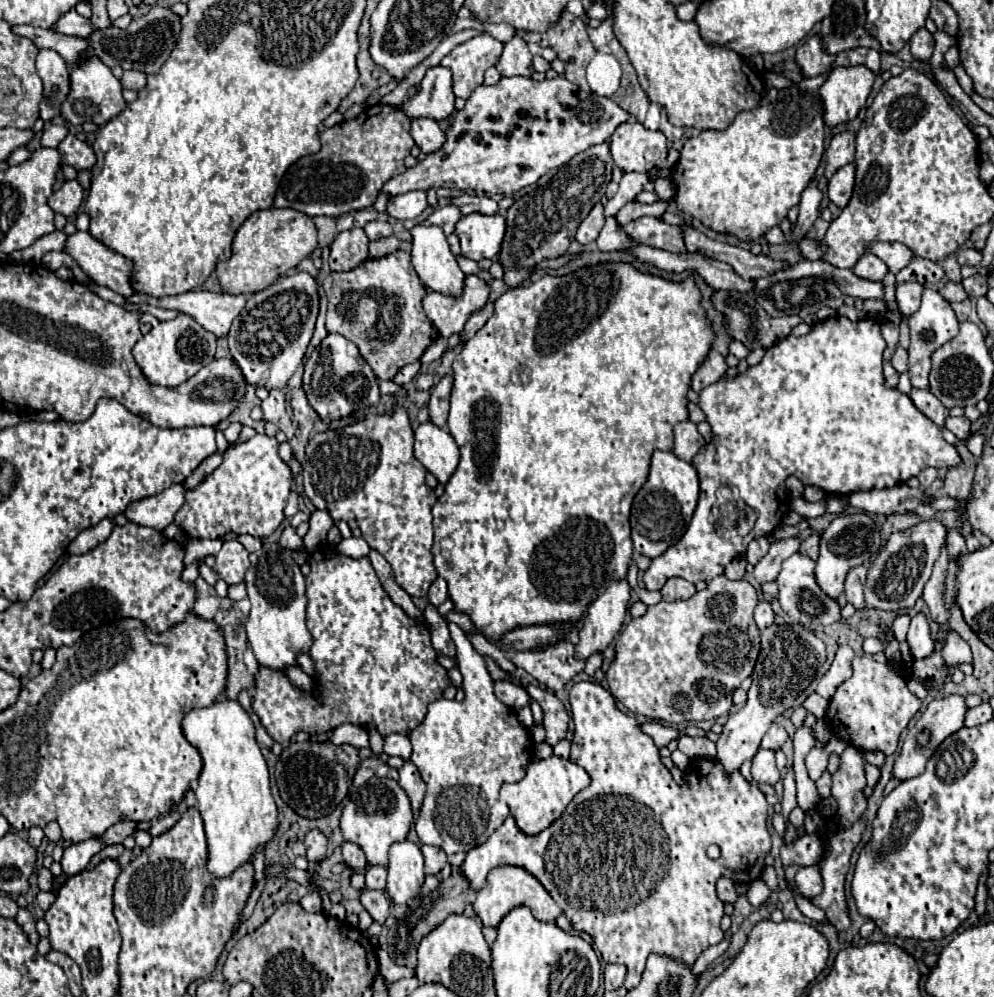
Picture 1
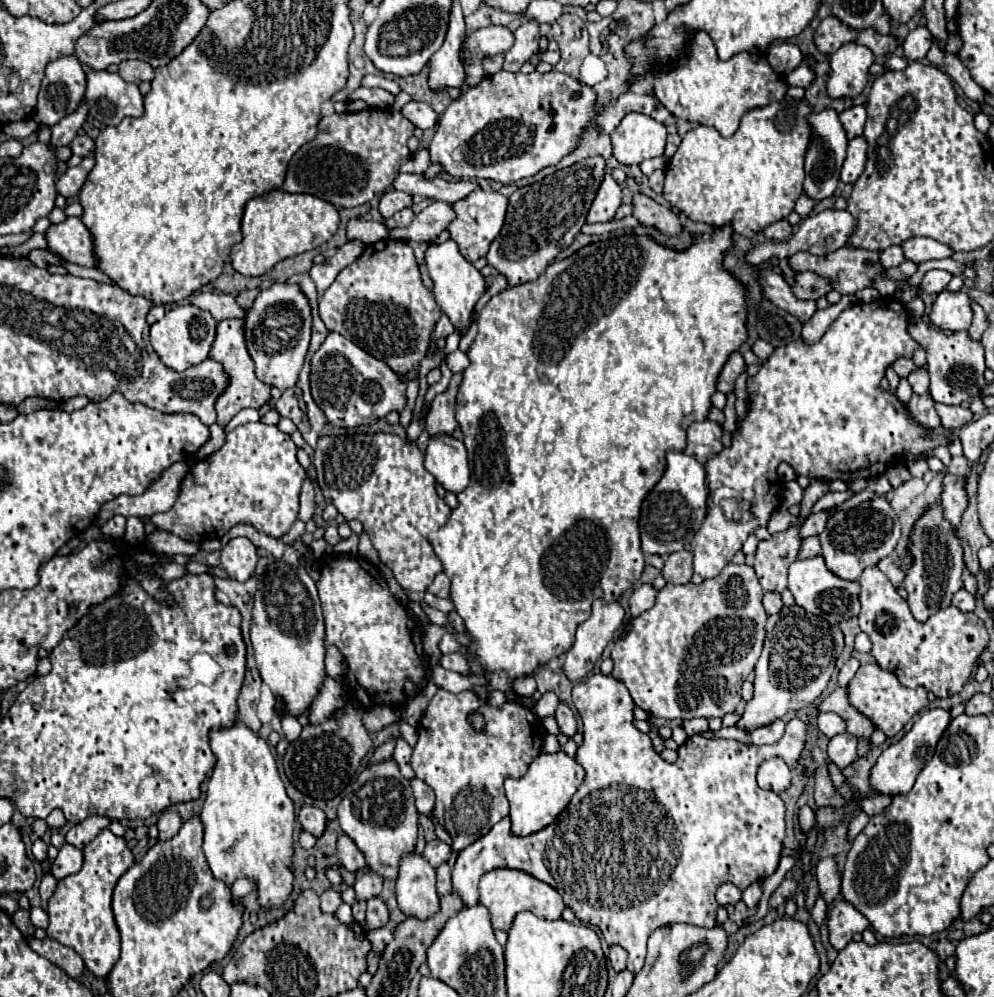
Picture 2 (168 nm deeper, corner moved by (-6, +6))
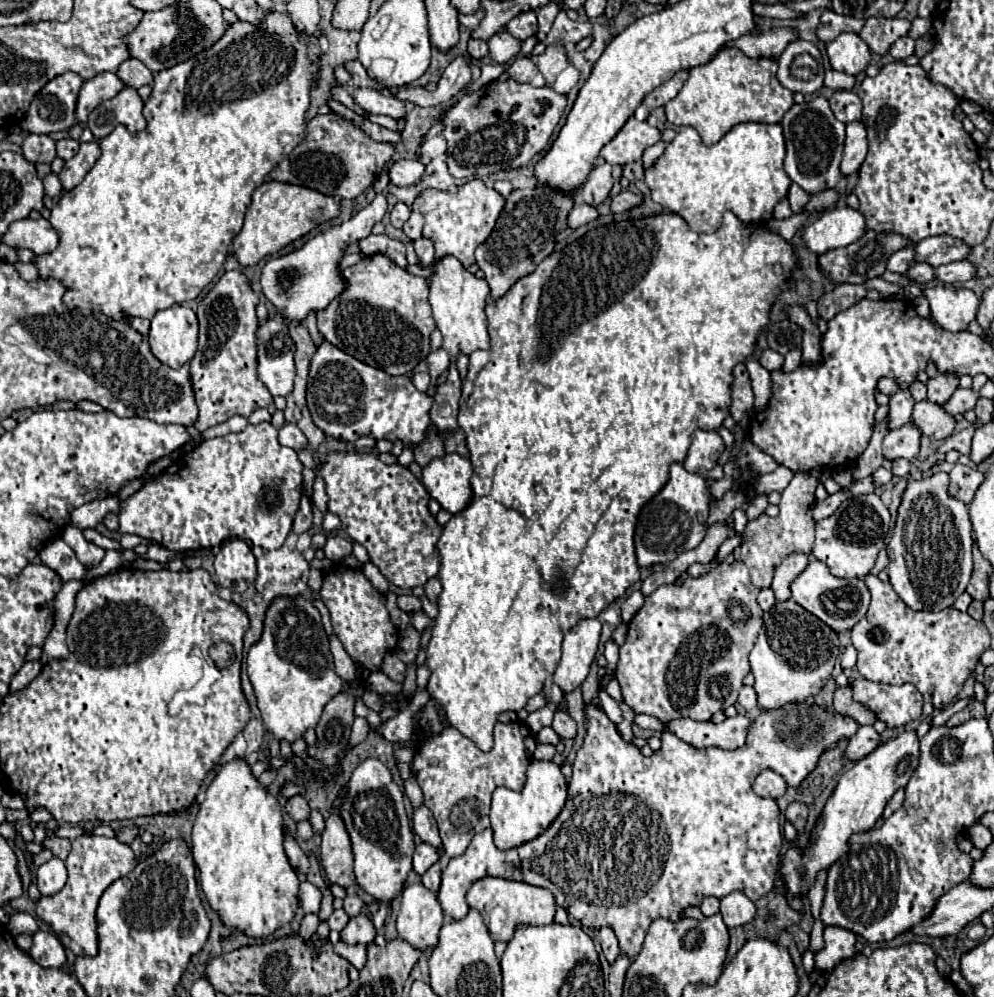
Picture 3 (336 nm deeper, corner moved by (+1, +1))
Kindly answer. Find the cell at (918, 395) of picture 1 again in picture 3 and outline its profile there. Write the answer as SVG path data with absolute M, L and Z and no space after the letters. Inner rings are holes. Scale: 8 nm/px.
M910 421L910 423L898 427L898 431L890 431L884 437L882 449L884 449L886 459L898 459L898 457L914 459L920 451L920 431L918 431L918 427L914 427L914 423Z

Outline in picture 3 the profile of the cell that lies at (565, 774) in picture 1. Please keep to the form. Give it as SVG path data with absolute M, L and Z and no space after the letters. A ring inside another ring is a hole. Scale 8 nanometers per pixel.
M532 761L526 771L526 785L522 791L498 787L492 795L492 831L498 849L512 849L538 837L562 811L566 803L566 779L554 761Z

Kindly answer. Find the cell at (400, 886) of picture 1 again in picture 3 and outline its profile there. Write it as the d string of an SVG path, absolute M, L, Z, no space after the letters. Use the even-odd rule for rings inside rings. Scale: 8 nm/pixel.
M422 883L404 887L400 895L398 913L398 935L410 945L428 951L438 943L438 931L442 927L442 907L432 891Z

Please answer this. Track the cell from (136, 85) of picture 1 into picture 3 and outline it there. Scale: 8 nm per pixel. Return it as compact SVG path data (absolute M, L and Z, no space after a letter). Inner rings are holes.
M126 59L118 67L116 75L118 79L122 79L124 85L134 87L134 89L140 89L142 85L152 85L152 79L154 79L152 71L146 65L142 65L138 59Z

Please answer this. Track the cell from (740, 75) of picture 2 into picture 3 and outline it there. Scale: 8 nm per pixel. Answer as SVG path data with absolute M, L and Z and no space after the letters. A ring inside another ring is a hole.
M724 47L710 63L690 69L680 93L666 103L666 117L672 125L694 127L704 145L718 143L734 125L744 121L780 123L794 99L792 91L776 79L776 71L774 59L750 59L742 51L734 51L734 47Z

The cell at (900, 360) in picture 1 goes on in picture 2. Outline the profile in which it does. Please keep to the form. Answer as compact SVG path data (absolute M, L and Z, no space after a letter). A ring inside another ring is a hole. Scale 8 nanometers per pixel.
M899 358L895 364L893 364L893 370L899 378L907 378L911 372L913 372L913 360L911 358Z

